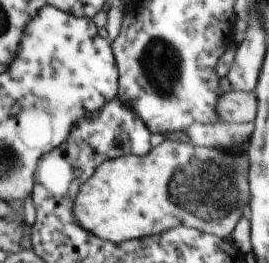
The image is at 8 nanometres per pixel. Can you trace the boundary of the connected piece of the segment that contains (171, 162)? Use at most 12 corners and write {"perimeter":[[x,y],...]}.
{"perimeter":[[164,138],[103,162],[72,214],[112,243],[177,225],[225,238],[246,146]]}

